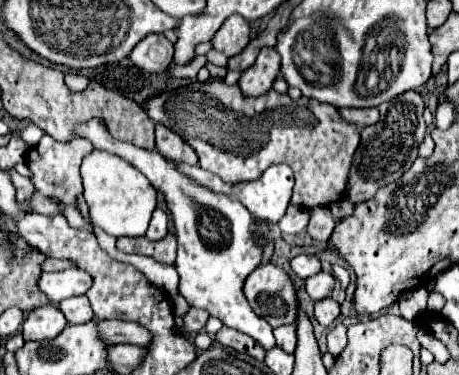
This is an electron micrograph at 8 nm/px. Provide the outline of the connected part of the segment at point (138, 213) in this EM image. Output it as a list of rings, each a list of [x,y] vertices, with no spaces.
[[[96,148],[82,160],[80,172],[84,180],[84,198],[96,226],[100,226],[114,238],[120,236],[136,238],[146,234],[148,222],[156,208],[156,190],[142,176],[142,172],[126,164],[126,160],[122,160],[120,156]]]

